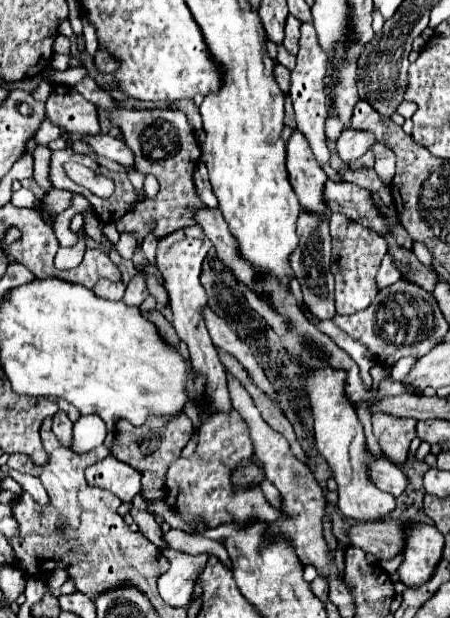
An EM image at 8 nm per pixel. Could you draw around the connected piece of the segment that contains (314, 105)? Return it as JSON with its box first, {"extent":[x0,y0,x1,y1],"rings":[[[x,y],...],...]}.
{"extent":[289,23,331,165],"rings":[[[303,23],[301,37],[299,37],[297,65],[291,71],[289,95],[291,95],[293,107],[295,107],[295,115],[297,115],[297,129],[307,137],[311,151],[319,165],[329,163],[329,157],[331,157],[329,149],[327,149],[327,137],[325,137],[325,119],[327,119],[327,93],[325,93],[325,85],[323,85],[325,75],[327,75],[327,55],[317,41],[315,27]]]}

